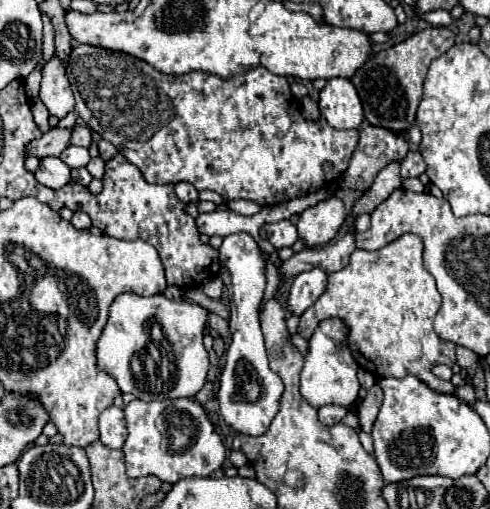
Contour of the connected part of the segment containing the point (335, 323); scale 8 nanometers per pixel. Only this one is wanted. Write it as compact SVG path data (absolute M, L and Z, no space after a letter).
M325 319L315 329L313 337L309 339L309 353L305 357L305 365L301 371L301 395L313 405L315 409L335 403L343 407L353 407L359 393L357 381L357 363L351 357L351 351L345 343L347 327L339 319Z

